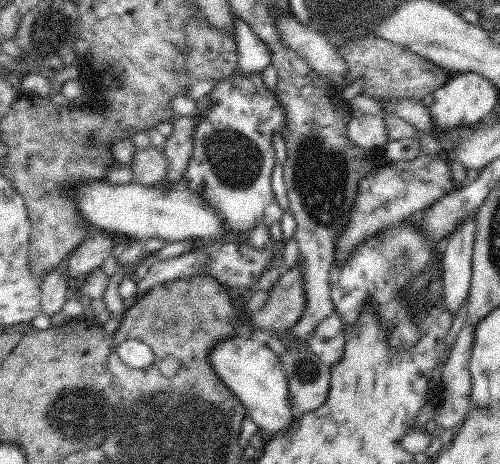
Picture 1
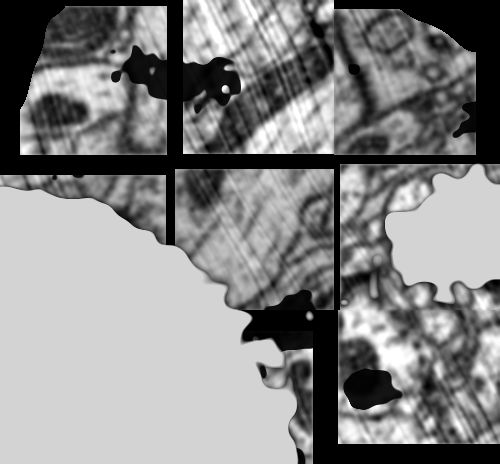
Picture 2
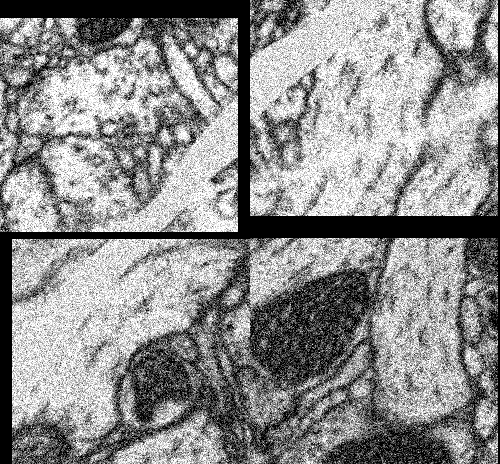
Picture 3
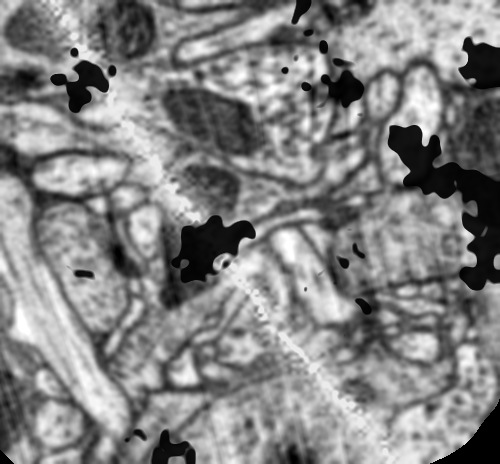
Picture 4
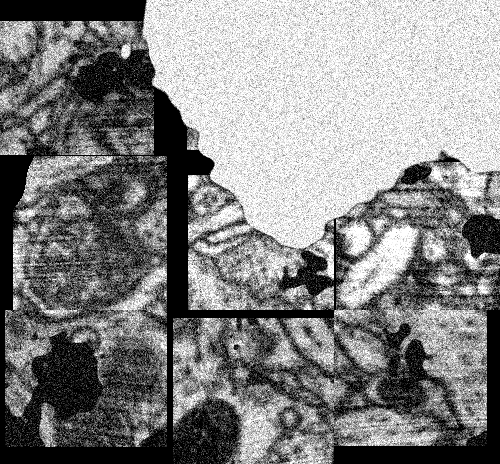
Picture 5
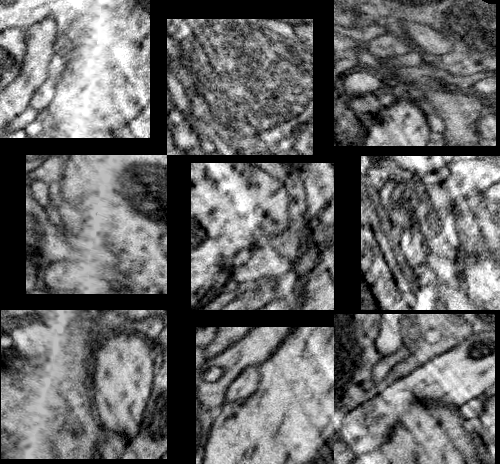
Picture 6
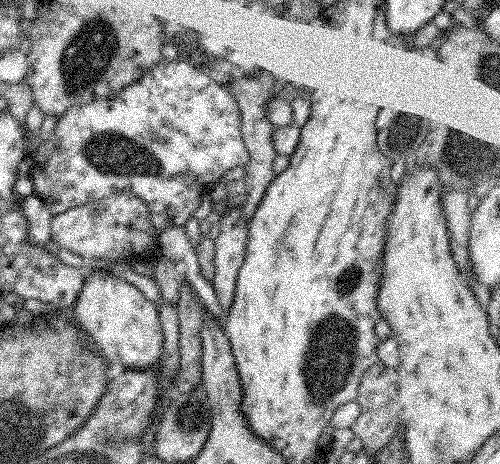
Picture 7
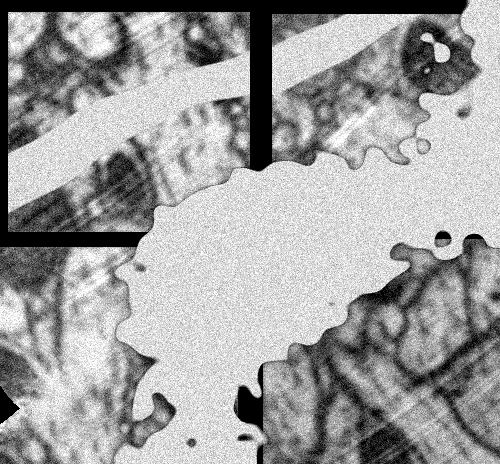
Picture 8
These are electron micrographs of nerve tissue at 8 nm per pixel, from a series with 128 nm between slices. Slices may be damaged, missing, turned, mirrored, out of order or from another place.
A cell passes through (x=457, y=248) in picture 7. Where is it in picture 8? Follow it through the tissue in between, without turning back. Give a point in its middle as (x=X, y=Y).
(x=45, y=330)

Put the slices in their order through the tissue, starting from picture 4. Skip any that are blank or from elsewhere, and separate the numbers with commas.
4, 1, 5, 6, 2, 7, 8, 3

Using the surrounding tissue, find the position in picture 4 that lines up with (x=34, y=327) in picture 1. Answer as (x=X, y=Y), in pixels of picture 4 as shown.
(x=485, y=336)

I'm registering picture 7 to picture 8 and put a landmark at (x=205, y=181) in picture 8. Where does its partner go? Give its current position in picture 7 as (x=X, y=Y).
(x=338, y=142)

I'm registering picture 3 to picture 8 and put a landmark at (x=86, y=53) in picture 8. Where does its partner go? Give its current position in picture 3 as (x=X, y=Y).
(x=447, y=64)

